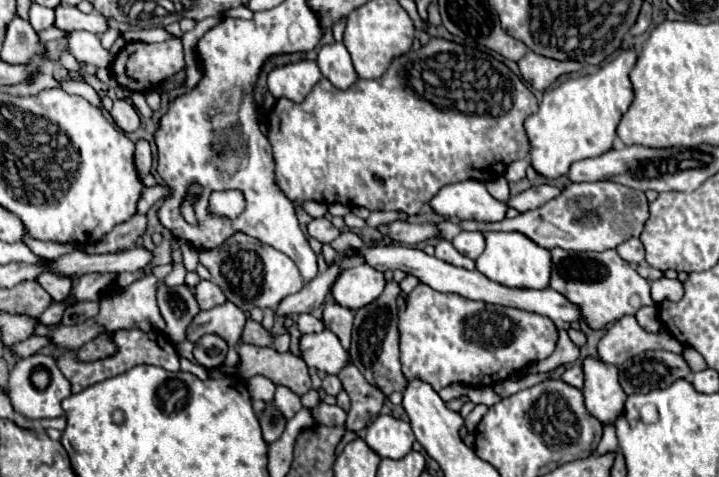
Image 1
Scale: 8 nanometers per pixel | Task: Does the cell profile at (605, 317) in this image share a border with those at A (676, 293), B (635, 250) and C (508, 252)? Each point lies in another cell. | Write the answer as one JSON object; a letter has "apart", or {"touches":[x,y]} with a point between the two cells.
{"A":{"touches":[650,294]},"B":{"touches":[624,259]},"C":{"touches":[551,268]}}

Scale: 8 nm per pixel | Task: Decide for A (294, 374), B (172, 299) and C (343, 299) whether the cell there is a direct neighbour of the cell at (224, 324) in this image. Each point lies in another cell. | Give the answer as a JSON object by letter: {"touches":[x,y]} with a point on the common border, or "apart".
{"A":{"touches":[238,354]},"B":{"touches":[190,323]},"C":"apart"}

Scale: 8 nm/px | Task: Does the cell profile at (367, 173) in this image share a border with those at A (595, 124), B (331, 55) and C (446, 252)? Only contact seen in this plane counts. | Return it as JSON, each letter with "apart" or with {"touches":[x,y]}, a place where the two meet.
{"A":{"touches":[525,131]},"B":{"touches":[339,87]},"C":"apart"}

